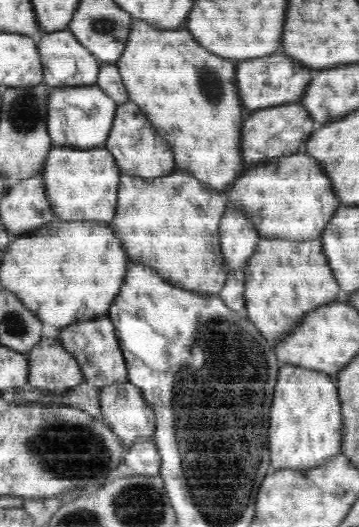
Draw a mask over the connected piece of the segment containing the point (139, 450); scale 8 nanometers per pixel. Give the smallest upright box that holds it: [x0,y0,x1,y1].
[124,438,161,476]

